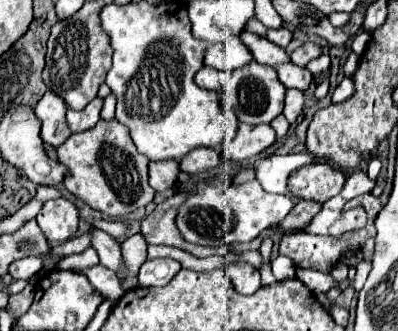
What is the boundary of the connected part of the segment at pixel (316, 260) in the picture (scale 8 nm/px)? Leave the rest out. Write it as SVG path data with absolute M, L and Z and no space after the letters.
M373 224L361 232L353 232L343 238L315 236L315 234L289 234L281 238L279 252L289 256L299 268L313 268L329 274L341 260L343 252L357 250L369 236L373 236Z

